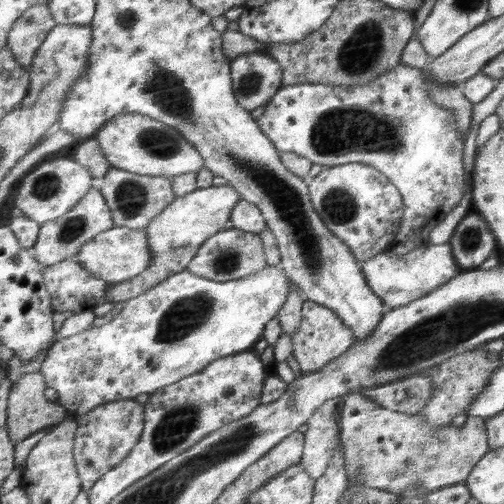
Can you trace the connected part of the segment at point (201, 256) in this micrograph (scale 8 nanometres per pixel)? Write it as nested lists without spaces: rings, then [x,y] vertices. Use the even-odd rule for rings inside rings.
[[[232,227],[231,229],[221,230],[220,233],[206,241],[198,251],[197,257],[189,264],[189,269],[198,276],[218,282],[226,282],[250,277],[252,274],[265,269],[266,266],[267,260],[260,235]]]

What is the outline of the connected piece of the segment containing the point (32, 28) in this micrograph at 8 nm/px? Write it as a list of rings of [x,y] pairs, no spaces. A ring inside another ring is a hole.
[[[48,3],[33,7],[24,17],[18,18],[16,26],[10,32],[7,46],[14,49],[16,58],[29,72],[33,68],[40,47],[58,25]]]

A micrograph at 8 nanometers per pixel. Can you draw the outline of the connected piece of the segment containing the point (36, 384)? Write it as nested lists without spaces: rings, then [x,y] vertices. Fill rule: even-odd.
[[[40,371],[22,377],[13,388],[9,406],[9,430],[13,443],[17,446],[42,430],[60,425],[70,416],[65,407],[48,398],[46,394],[48,387],[45,374]]]

